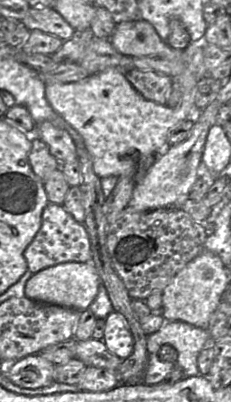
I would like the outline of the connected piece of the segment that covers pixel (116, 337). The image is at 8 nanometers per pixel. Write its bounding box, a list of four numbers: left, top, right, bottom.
[103,311,134,360]

